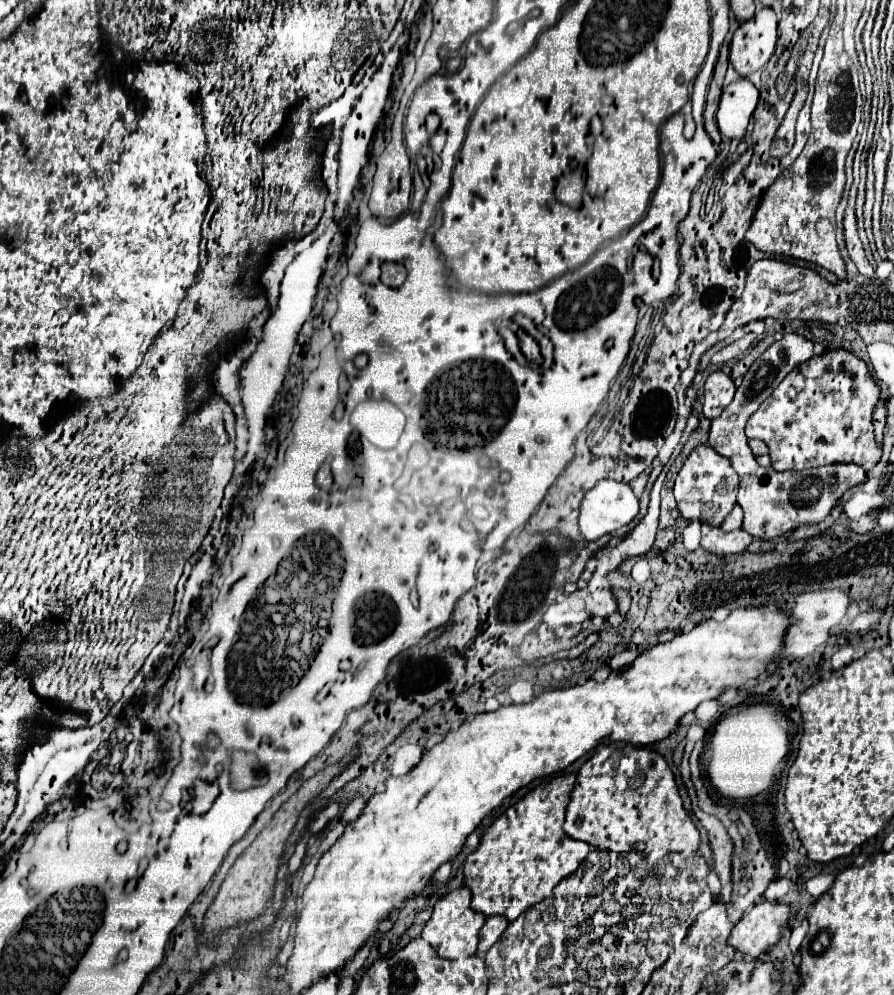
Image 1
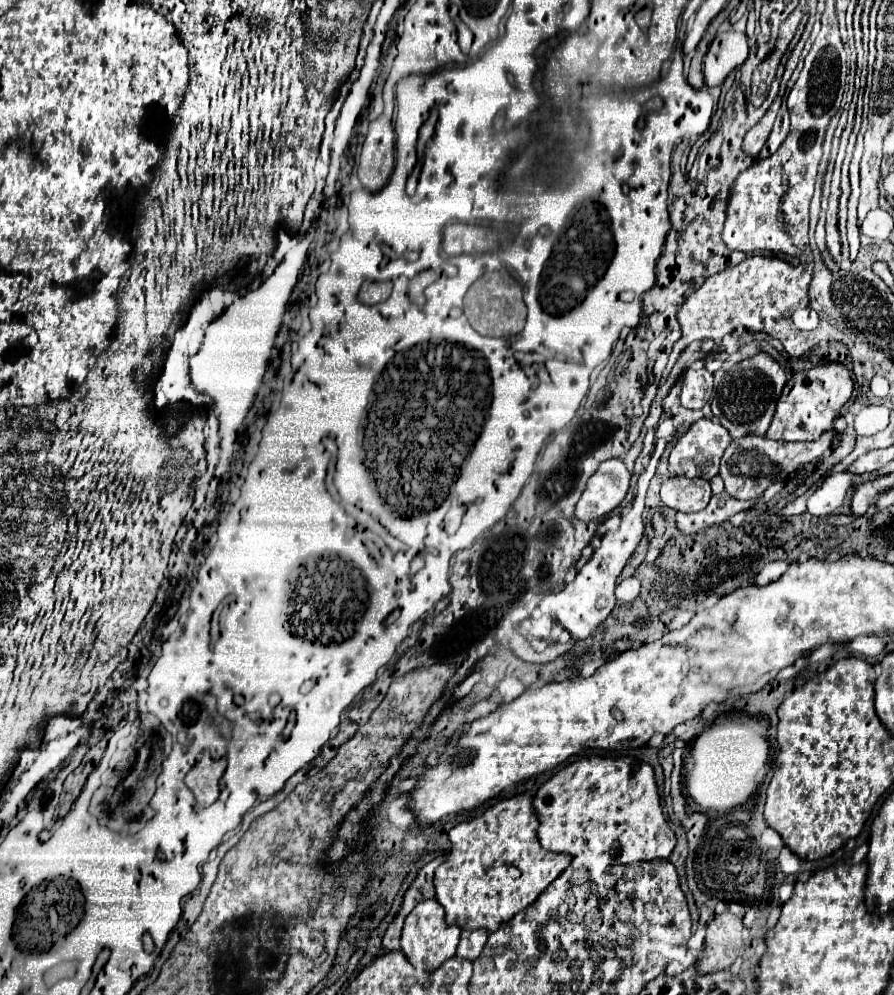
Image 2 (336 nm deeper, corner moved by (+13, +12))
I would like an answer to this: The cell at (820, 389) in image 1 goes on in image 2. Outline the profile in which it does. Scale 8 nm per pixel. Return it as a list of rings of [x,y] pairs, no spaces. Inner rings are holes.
[[[829,361],[793,373],[781,391],[777,411],[765,437],[775,441],[817,441],[823,433],[835,429],[835,419],[839,417],[841,407],[851,399],[853,391],[855,383],[851,373],[839,361]]]

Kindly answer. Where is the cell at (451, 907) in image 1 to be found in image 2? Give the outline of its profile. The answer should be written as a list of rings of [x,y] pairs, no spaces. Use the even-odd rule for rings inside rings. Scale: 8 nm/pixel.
[[[425,899],[415,905],[415,909],[409,913],[403,925],[403,935],[401,935],[401,951],[407,955],[409,963],[413,967],[419,967],[423,971],[435,971],[443,961],[455,955],[457,943],[459,943],[459,933],[461,929],[455,925],[449,925],[445,921],[445,911],[443,905],[437,903],[437,899]]]

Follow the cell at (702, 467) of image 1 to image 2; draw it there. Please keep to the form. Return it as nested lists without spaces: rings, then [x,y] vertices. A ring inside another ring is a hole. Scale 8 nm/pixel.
[[[699,419],[697,423],[691,425],[691,429],[683,437],[679,437],[675,447],[671,449],[669,469],[677,477],[689,477],[689,479],[703,477],[711,481],[715,475],[719,475],[719,461],[723,457],[723,451],[729,447],[729,443],[731,443],[731,435],[721,423],[715,423],[713,419]]]

